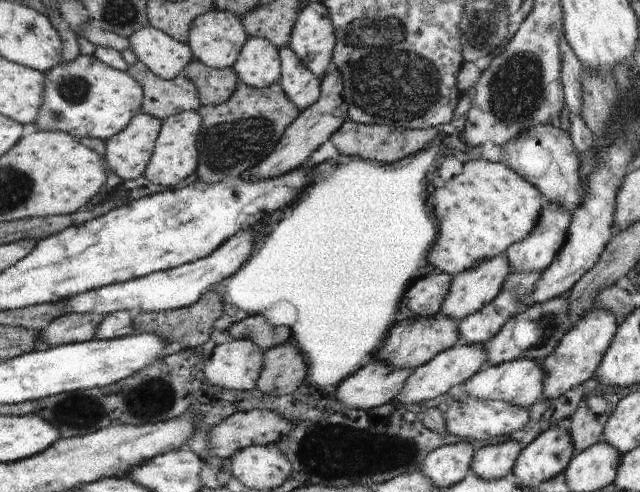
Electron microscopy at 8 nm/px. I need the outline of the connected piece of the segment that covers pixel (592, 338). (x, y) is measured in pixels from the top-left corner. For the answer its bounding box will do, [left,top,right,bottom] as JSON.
[542,306,619,398]

